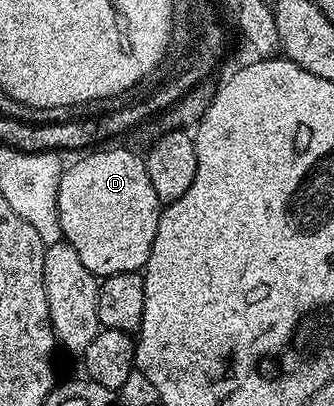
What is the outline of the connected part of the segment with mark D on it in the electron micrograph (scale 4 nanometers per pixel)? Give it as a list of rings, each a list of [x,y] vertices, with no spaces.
[[[98,148],[93,152],[83,153],[81,157],[79,157],[82,159],[80,159],[75,166],[67,165],[62,175],[62,179],[60,180],[58,192],[59,222],[60,228],[62,229],[62,237],[69,246],[76,248],[76,256],[80,256],[84,268],[88,268],[88,272],[92,272],[99,279],[107,278],[113,274],[119,274],[120,272],[138,272],[145,267],[148,256],[152,252],[152,240],[156,240],[156,228],[158,227],[158,216],[160,213],[160,203],[156,196],[156,188],[152,188],[152,180],[148,180],[145,161],[143,161],[139,155],[137,158],[130,150],[102,149],[106,148]]]

